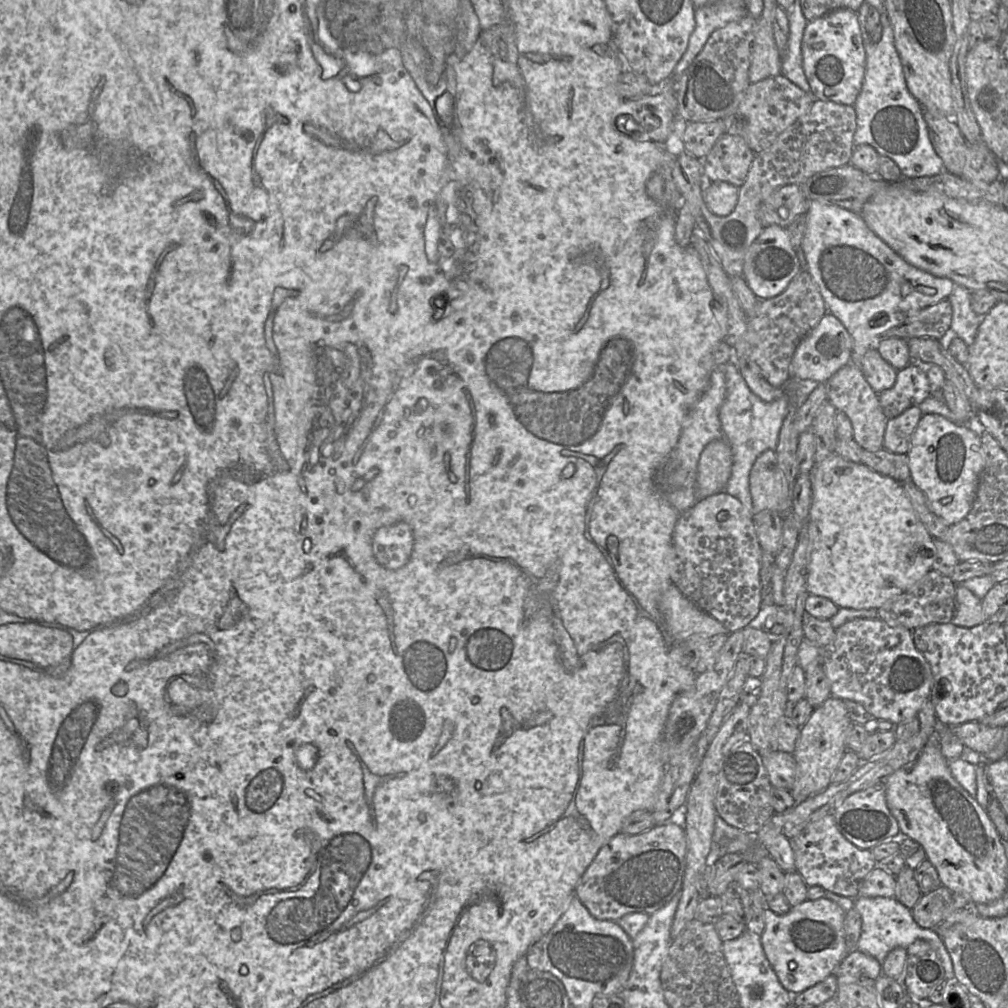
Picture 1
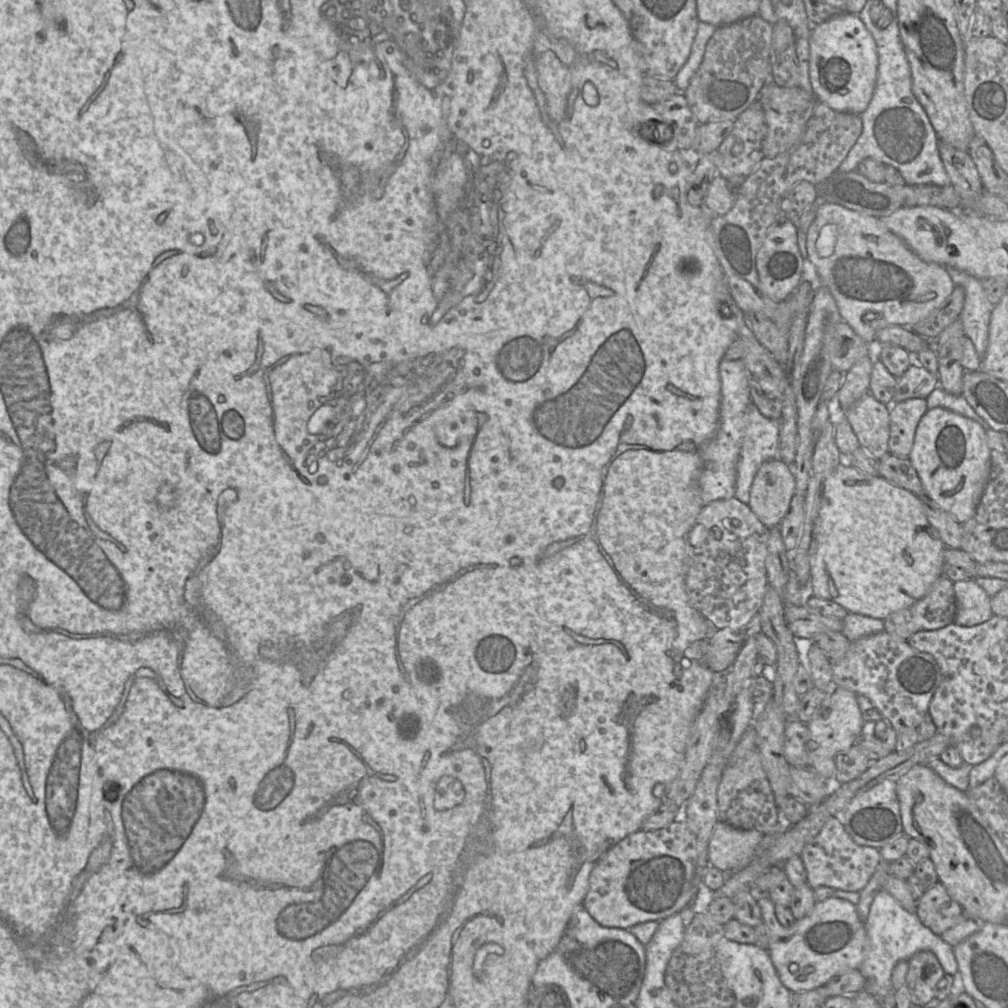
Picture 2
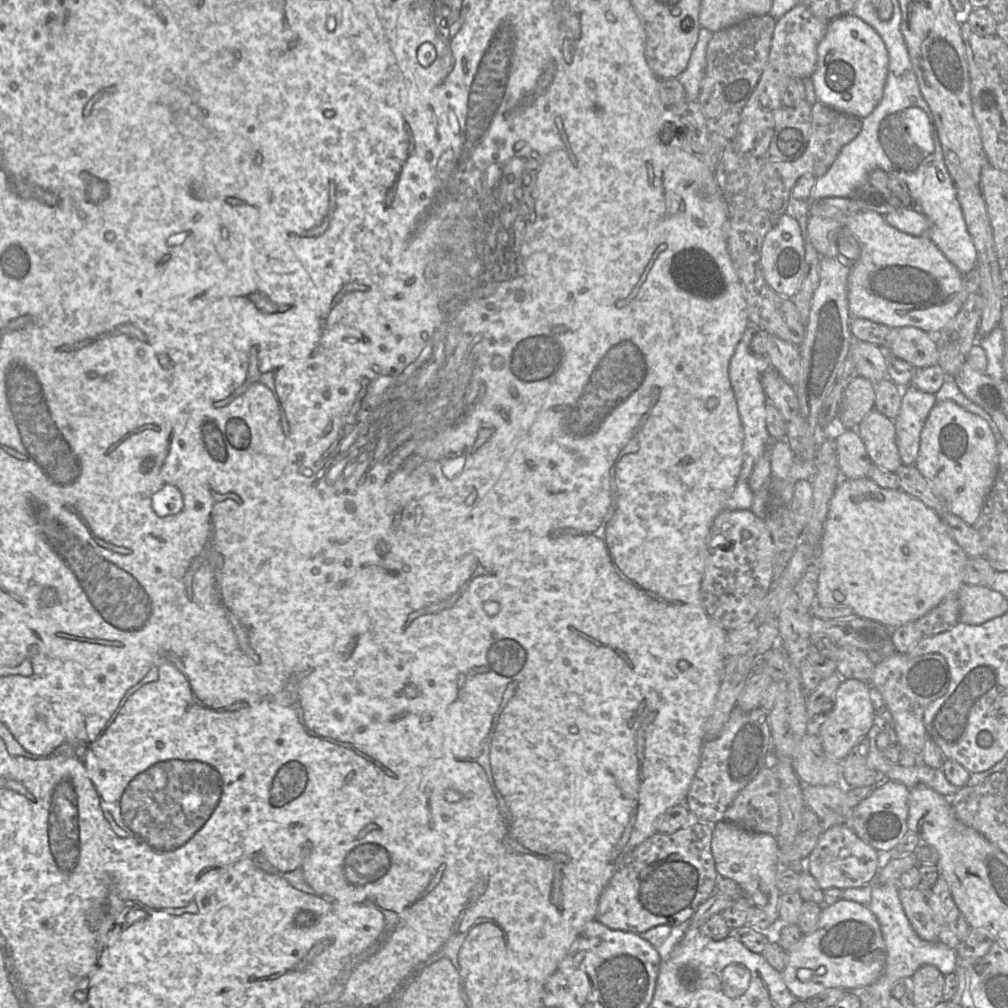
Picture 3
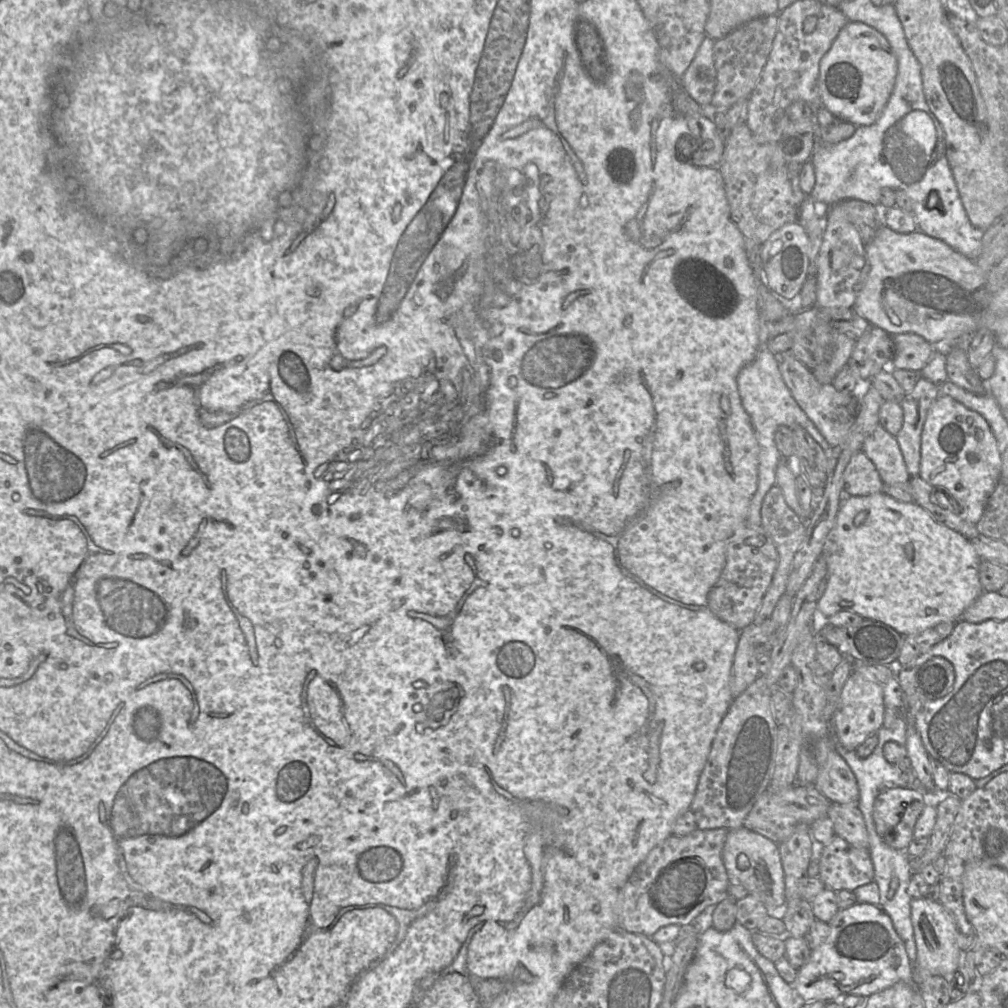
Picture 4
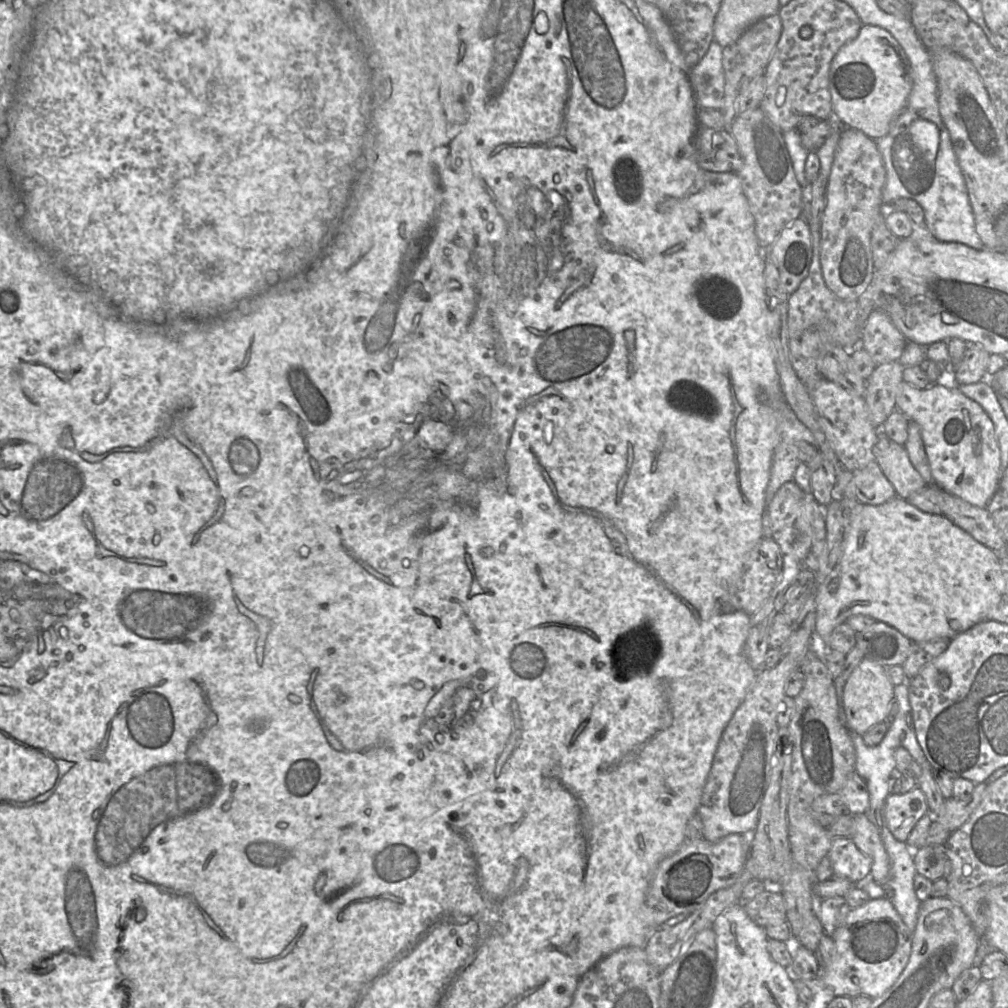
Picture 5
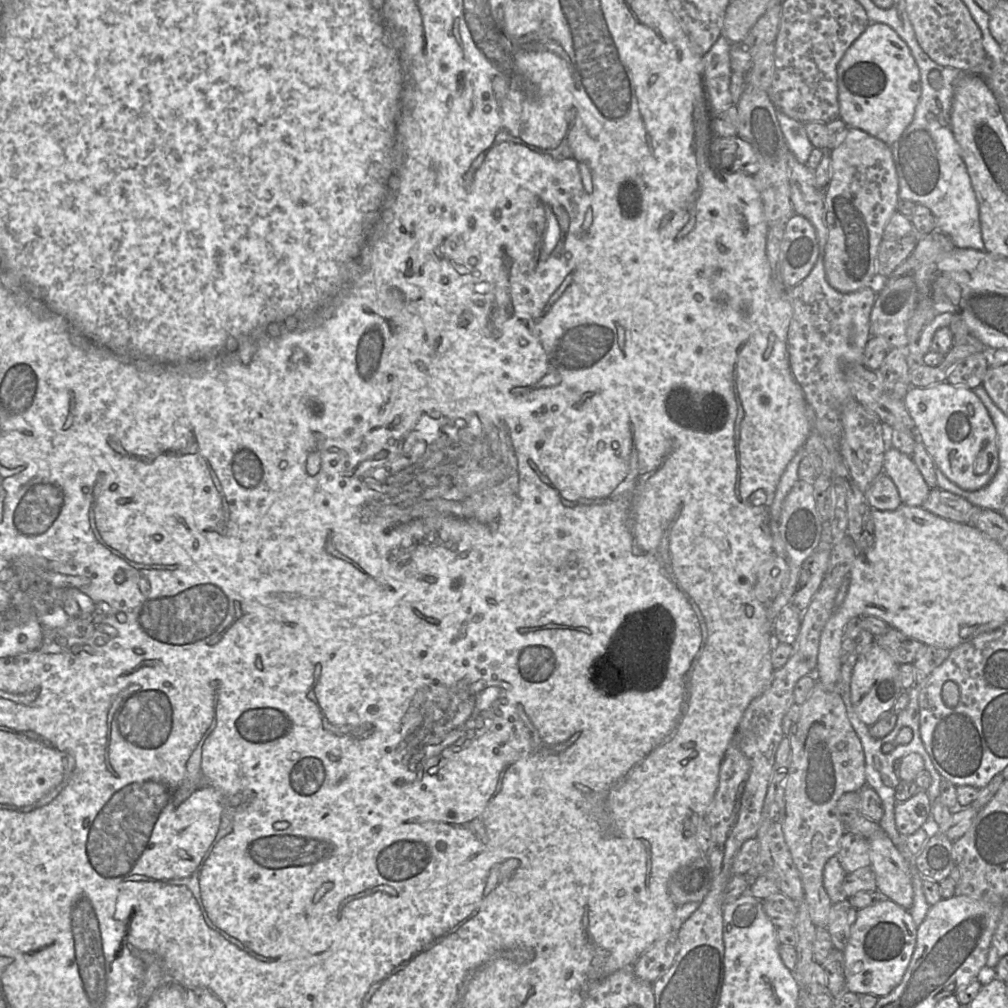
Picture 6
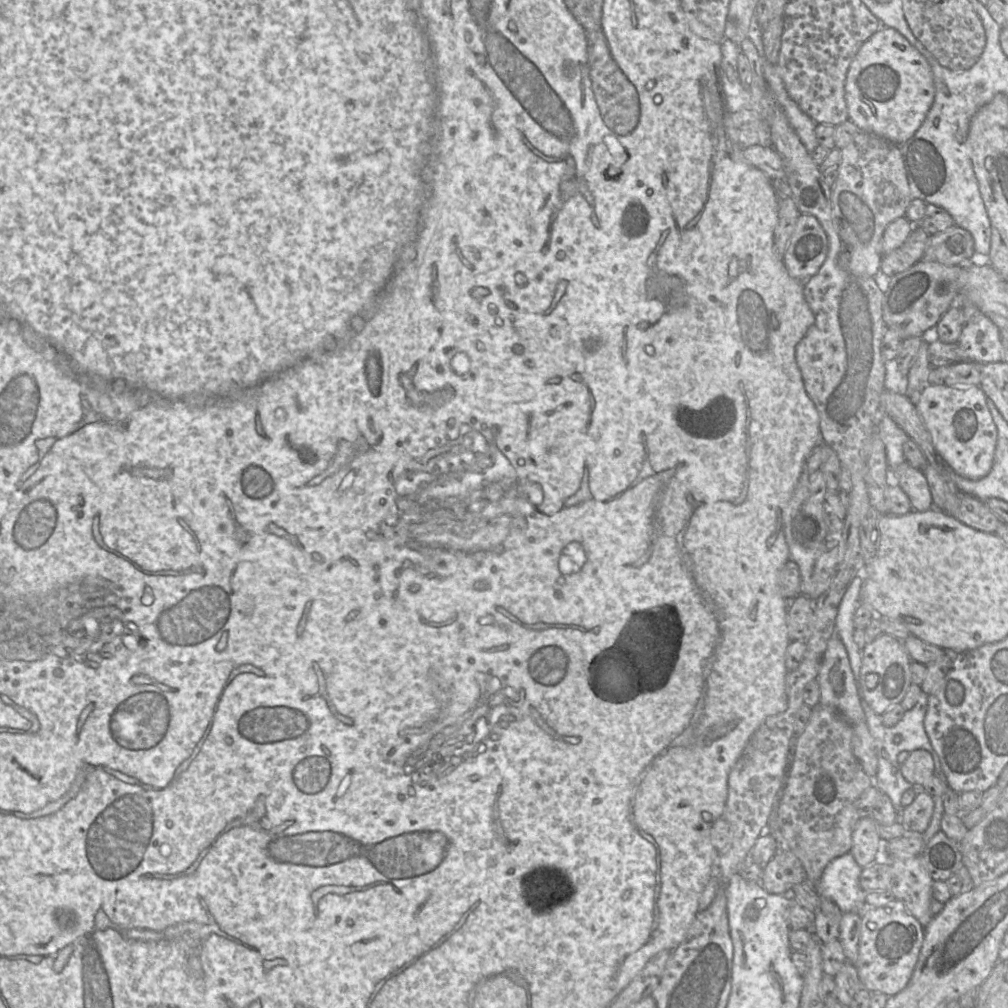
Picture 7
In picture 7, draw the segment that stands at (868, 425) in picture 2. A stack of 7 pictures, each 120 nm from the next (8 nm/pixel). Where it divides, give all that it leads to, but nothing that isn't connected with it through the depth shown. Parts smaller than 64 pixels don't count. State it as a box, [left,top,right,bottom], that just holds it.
[887,462,933,512]

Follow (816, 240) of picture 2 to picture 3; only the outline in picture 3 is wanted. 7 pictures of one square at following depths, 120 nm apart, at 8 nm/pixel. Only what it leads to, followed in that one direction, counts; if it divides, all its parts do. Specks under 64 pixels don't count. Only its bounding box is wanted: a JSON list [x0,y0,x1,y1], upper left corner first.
[808,211,968,430]

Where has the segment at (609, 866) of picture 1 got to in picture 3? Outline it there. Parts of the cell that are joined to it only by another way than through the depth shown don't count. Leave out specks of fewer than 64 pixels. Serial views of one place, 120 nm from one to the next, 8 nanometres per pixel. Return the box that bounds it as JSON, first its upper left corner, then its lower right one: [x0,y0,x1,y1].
[596,819,717,934]

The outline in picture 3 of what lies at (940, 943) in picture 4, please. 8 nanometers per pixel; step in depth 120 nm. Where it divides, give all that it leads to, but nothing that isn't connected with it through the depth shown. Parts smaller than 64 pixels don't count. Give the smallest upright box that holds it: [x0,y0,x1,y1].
[899,888,938,941]

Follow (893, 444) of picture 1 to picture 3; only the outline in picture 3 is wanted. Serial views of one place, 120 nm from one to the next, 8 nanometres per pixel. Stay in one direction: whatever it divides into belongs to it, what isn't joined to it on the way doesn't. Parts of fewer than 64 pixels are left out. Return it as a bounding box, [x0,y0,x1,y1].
[895,385,936,465]

